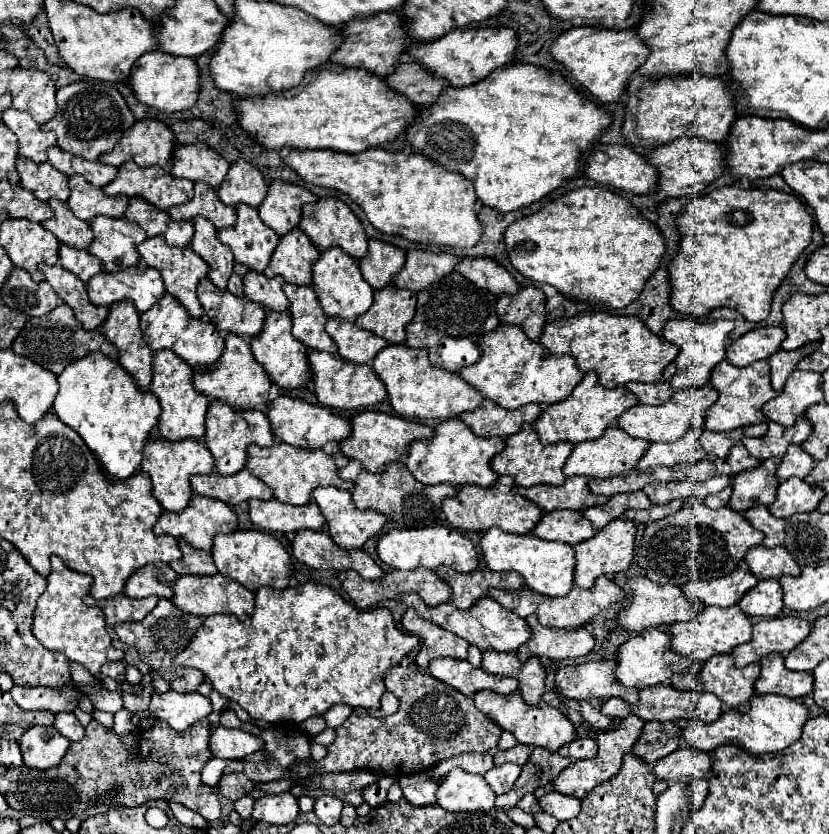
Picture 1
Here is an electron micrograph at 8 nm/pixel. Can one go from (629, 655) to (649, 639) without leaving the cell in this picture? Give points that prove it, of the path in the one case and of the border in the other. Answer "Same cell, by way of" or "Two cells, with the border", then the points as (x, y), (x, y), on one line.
Same cell, by way of (630, 652), (641, 647)

